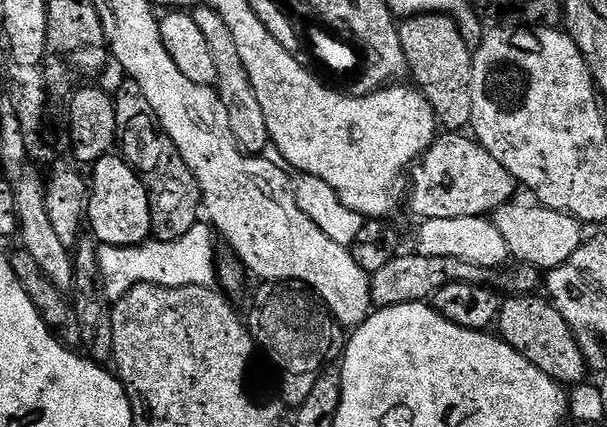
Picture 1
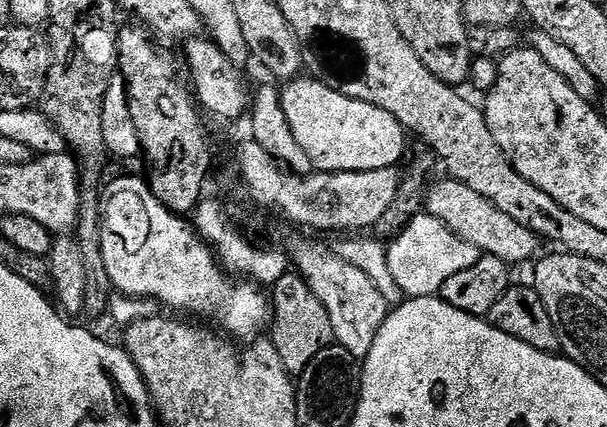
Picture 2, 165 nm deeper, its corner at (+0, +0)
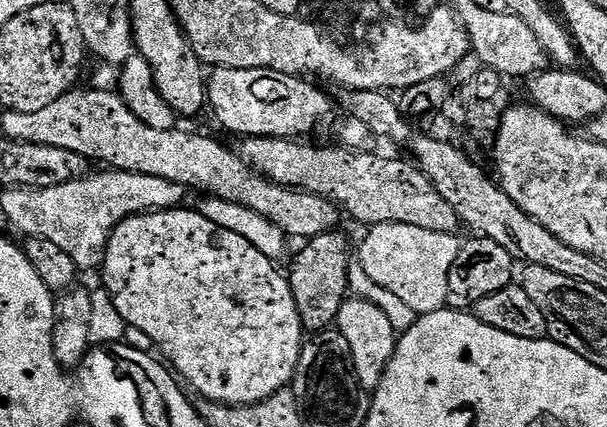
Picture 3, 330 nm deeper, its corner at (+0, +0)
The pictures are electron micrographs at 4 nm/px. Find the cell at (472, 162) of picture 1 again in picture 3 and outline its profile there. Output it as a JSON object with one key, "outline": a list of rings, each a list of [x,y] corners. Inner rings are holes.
{"outline":[[[77,87],[69,90],[58,98],[58,102],[50,102],[42,110],[34,110],[34,114],[5,111],[3,135],[10,140],[25,140],[28,144],[41,144],[42,146],[58,146],[62,150],[74,150],[74,154],[82,154],[90,162],[101,160],[101,165],[111,166],[117,172],[133,172],[146,174],[154,178],[166,178],[175,184],[183,184],[185,189],[201,188],[204,194],[211,194],[222,198],[226,202],[234,202],[262,214],[274,226],[284,231],[285,236],[295,238],[304,236],[311,238],[321,236],[324,232],[333,231],[342,217],[341,209],[335,204],[324,200],[318,194],[304,192],[301,188],[287,188],[276,184],[266,177],[258,175],[252,168],[245,164],[235,147],[227,148],[220,140],[212,136],[195,136],[192,132],[183,132],[180,126],[170,130],[156,130],[148,126],[137,114],[130,110],[120,96],[119,91],[107,92],[104,88]]]}

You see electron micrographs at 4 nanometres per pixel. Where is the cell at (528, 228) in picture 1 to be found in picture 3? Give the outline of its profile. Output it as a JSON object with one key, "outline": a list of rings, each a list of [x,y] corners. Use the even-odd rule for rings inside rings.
{"outline":[[[250,136],[241,139],[238,144],[240,157],[248,167],[260,176],[282,184],[287,188],[301,188],[304,192],[318,194],[329,200],[345,213],[348,212],[363,226],[373,224],[405,224],[422,226],[422,230],[434,230],[438,234],[456,234],[461,231],[461,220],[442,195],[438,194],[431,179],[415,163],[404,160],[391,160],[388,156],[372,156],[371,151],[354,152],[350,148],[319,148],[312,142],[301,142],[296,138],[282,136]]]}

